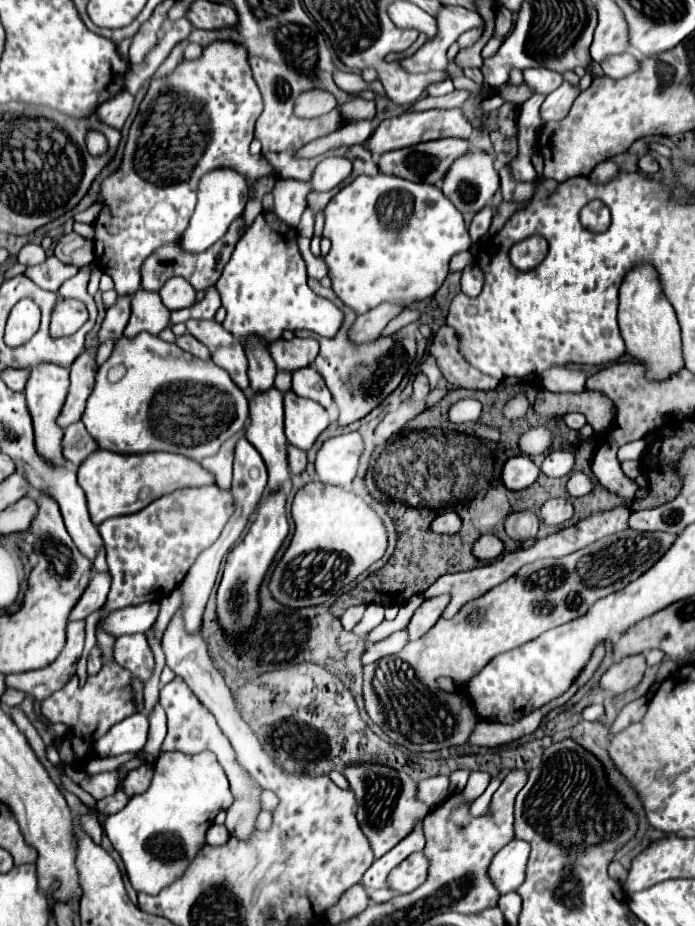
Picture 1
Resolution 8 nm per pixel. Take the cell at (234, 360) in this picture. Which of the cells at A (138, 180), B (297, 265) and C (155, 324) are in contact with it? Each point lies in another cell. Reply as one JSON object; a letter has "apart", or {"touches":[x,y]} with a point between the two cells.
{"A":"apart","B":{"touches":[239,341]},"C":"apart"}

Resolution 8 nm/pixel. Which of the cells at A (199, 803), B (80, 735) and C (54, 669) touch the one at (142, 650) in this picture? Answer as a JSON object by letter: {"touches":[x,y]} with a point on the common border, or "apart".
{"A":"apart","B":{"touches":[123,667]},"C":"apart"}

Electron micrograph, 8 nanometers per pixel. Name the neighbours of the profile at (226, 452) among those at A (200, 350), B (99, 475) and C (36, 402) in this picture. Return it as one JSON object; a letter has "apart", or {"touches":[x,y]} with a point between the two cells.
{"A":"apart","B":{"touches":[208,471]},"C":"apart"}

